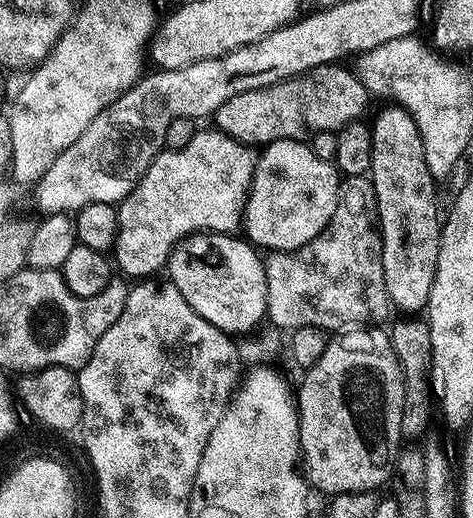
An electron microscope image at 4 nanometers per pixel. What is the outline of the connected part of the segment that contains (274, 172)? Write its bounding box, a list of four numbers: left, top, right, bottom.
[242,139,341,252]

